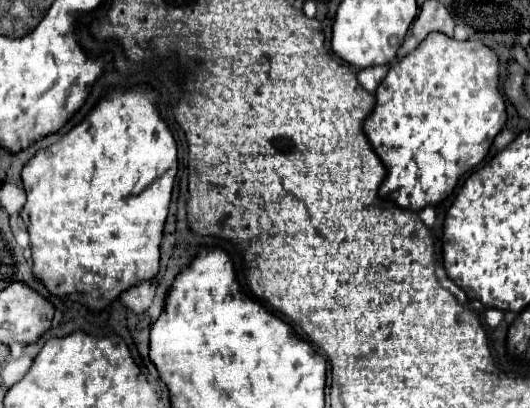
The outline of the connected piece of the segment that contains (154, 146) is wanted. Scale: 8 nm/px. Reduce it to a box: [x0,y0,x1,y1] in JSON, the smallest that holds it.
[21,87,177,311]

